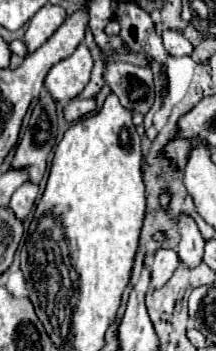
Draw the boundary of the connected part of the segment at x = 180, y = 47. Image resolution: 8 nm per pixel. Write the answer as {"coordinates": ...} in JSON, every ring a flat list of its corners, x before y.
{"coordinates":[[165,29,161,33,161,39,163,39,163,47,169,55,173,57,181,57,181,55,189,55,193,51,193,45,179,33,179,31,173,31,173,29]]}

